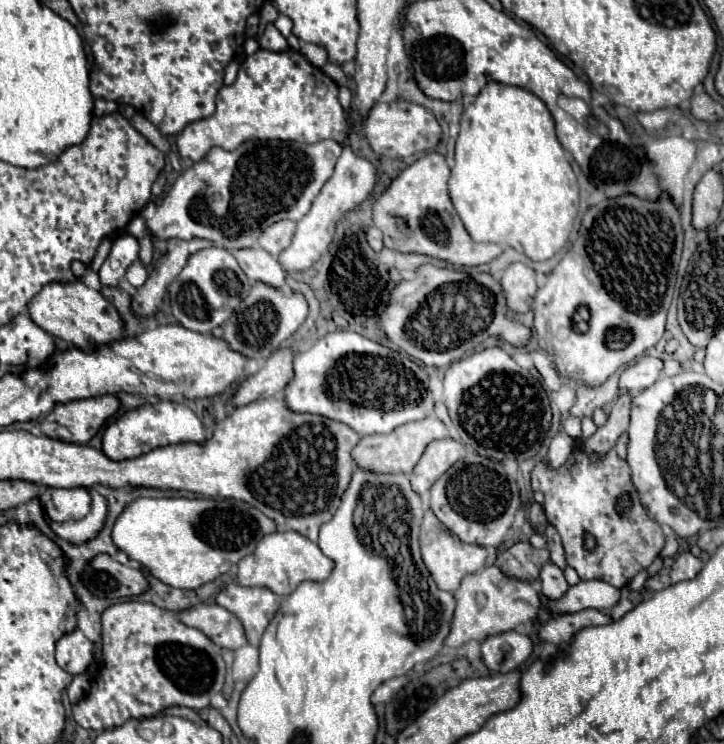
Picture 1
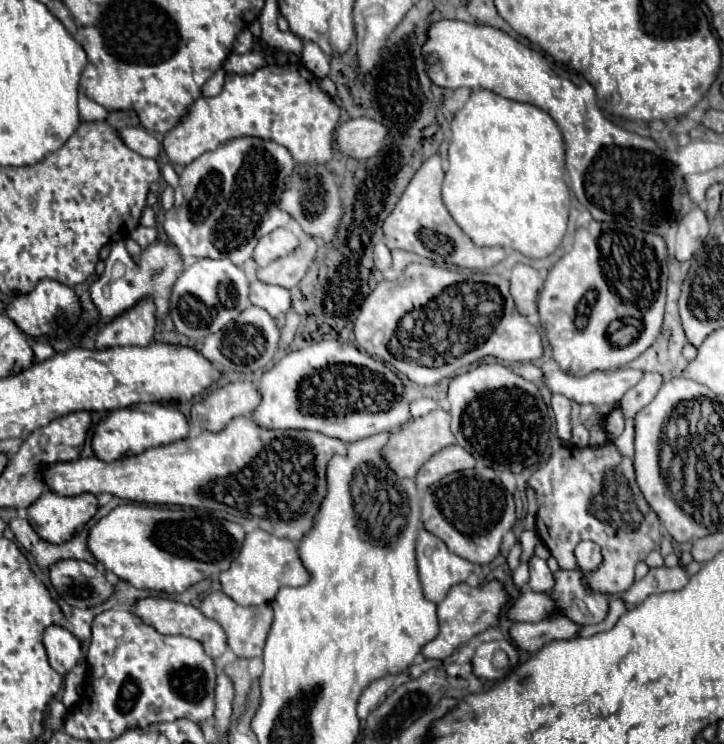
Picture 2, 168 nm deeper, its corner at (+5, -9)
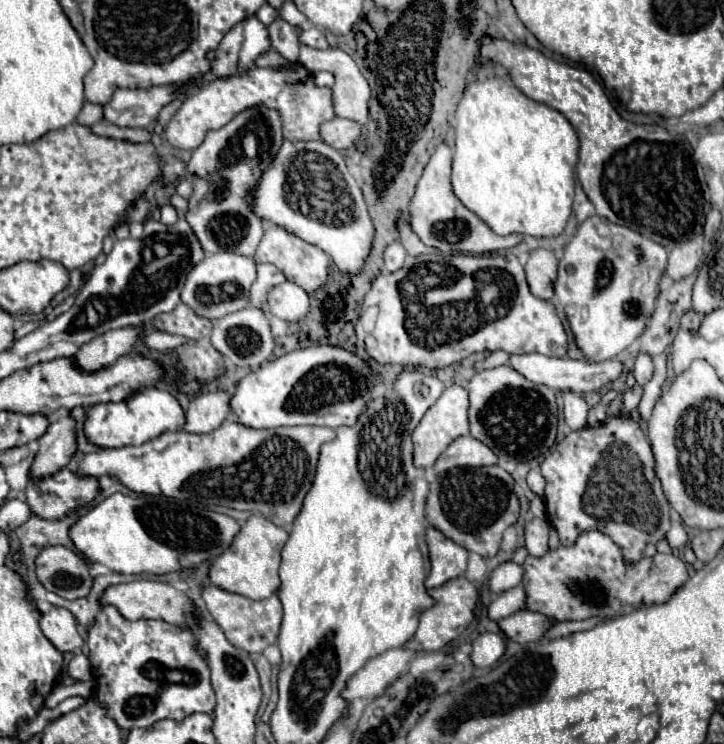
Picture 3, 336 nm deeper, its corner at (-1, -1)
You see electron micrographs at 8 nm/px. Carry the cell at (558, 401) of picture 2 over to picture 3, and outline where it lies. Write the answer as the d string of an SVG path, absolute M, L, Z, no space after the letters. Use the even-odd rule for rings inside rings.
M565 391L563 393L563 405L565 405L565 423L577 431L581 427L587 425L587 403L581 395L577 393L571 393L571 391Z

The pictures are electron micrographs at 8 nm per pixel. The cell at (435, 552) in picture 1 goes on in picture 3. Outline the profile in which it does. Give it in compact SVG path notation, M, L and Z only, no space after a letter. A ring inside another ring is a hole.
M427 527L427 547L431 557L431 573L425 581L427 589L439 587L449 579L455 579L465 573L469 551L447 539L435 527Z

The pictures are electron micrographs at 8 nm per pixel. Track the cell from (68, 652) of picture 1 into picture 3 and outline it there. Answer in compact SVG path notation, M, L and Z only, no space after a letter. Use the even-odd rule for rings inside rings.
M53 607L43 613L41 631L61 653L75 653L83 645L83 639L77 633L77 621L67 609Z

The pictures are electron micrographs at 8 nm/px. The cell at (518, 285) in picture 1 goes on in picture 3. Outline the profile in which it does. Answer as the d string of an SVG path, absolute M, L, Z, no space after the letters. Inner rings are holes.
M535 249L531 251L527 263L525 263L527 283L535 297L539 299L551 299L553 297L553 281L557 277L557 259L551 251Z

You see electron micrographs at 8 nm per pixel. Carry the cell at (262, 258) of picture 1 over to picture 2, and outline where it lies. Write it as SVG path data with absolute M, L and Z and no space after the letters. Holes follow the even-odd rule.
M259 281L251 283L251 303L265 309L271 317L279 317L291 311L291 295L287 289Z

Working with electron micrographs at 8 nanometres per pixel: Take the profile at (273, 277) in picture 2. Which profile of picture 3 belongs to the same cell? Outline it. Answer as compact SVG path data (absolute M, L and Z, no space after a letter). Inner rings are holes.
M259 263L257 265L257 281L251 287L251 303L255 307L261 307L261 299L263 295L285 281L285 275L281 275L281 271L277 271L277 267L273 267L271 263Z

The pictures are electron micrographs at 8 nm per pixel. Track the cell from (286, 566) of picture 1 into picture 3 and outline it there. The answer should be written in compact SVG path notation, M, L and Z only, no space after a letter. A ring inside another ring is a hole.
M251 515L245 523L245 527L235 537L233 545L221 553L209 571L209 579L213 585L245 595L249 599L267 599L271 593L279 589L279 565L281 565L281 549L287 543L289 533L283 527L277 527L265 517Z

